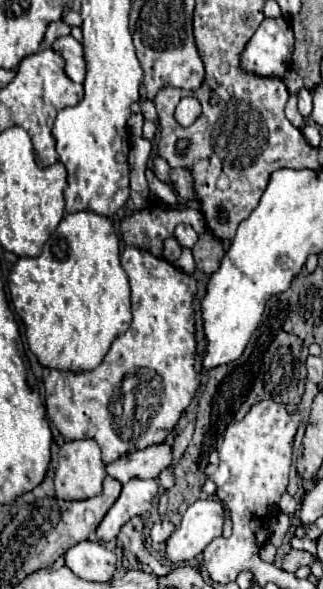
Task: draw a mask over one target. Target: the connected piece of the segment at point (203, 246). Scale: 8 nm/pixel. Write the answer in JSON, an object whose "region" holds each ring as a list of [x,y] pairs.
{"region":[[[204,232],[200,234],[196,246],[192,248],[192,254],[196,260],[196,268],[202,270],[204,274],[212,274],[216,272],[216,268],[220,268],[220,260],[224,258],[224,248],[218,238],[214,238],[210,232]]]}

